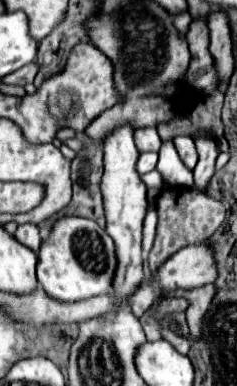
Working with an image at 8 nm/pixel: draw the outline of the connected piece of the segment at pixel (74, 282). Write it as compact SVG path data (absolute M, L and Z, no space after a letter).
M63 216L55 220L51 234L37 254L37 280L43 290L61 302L77 302L109 294L115 274L115 246L111 236L95 220Z

